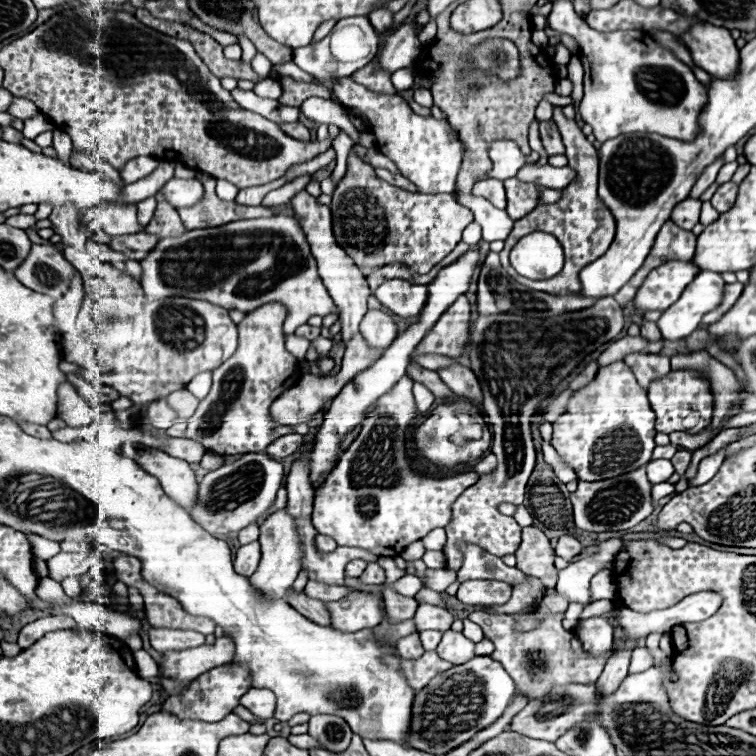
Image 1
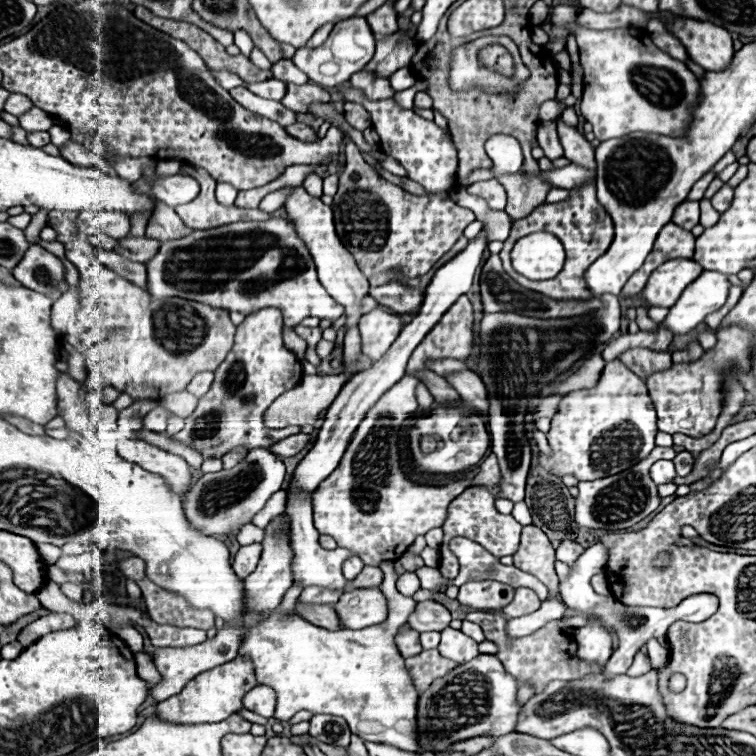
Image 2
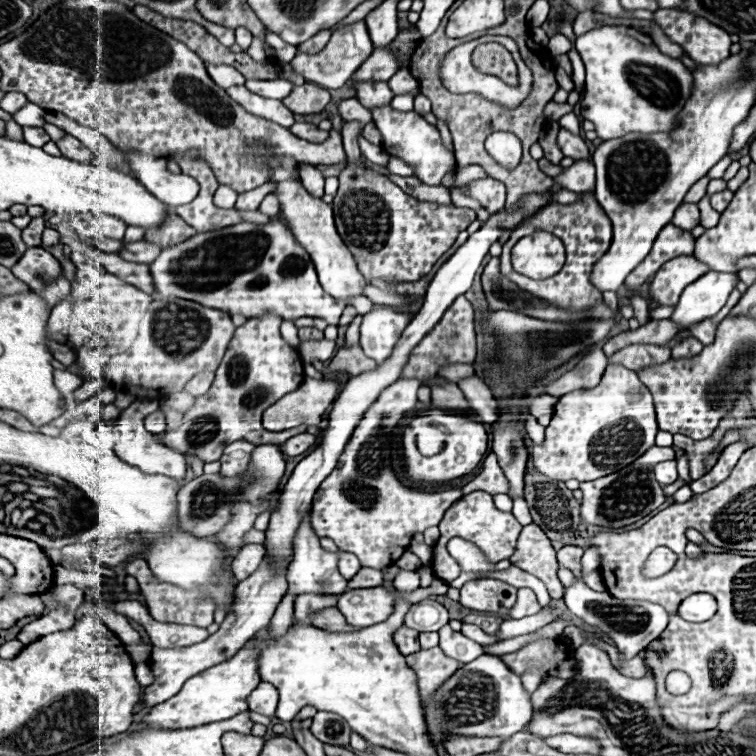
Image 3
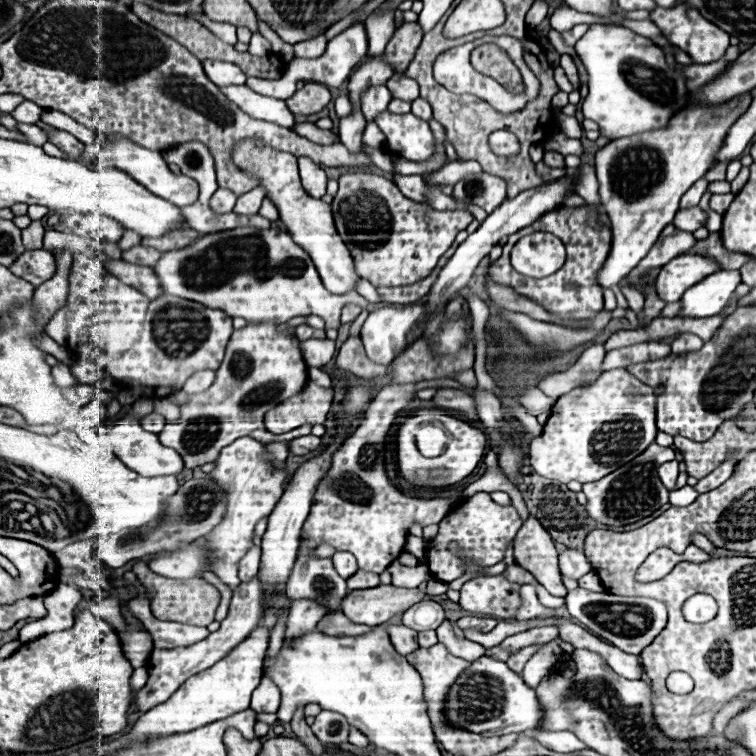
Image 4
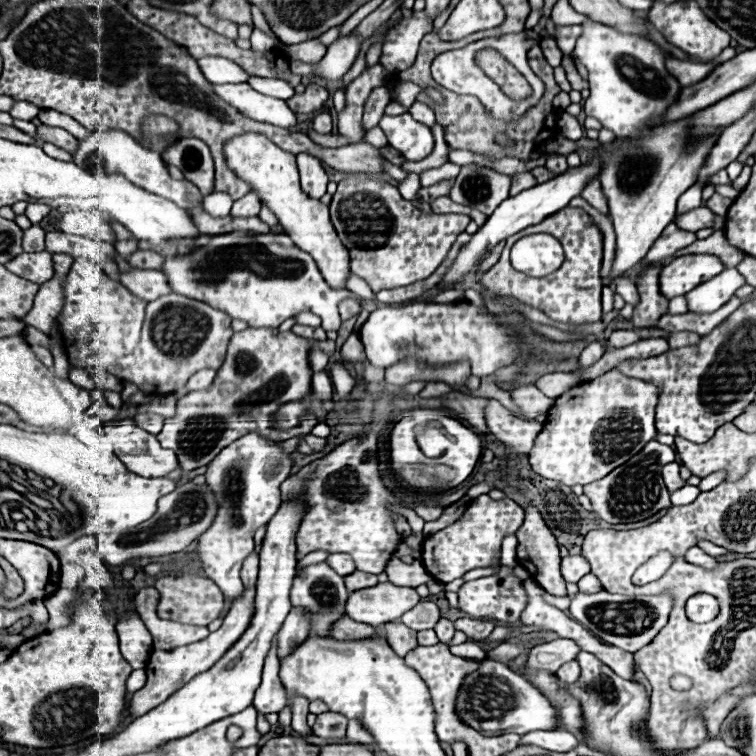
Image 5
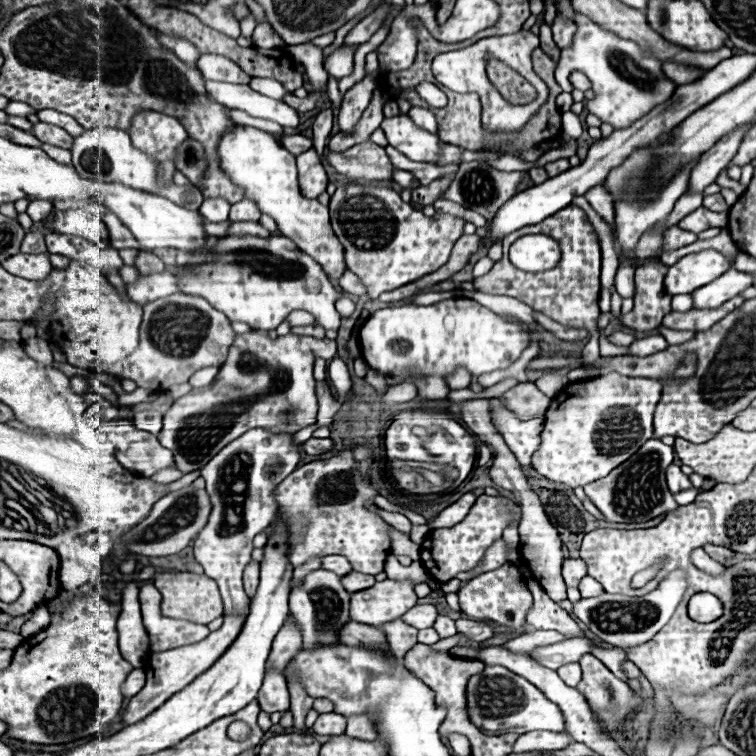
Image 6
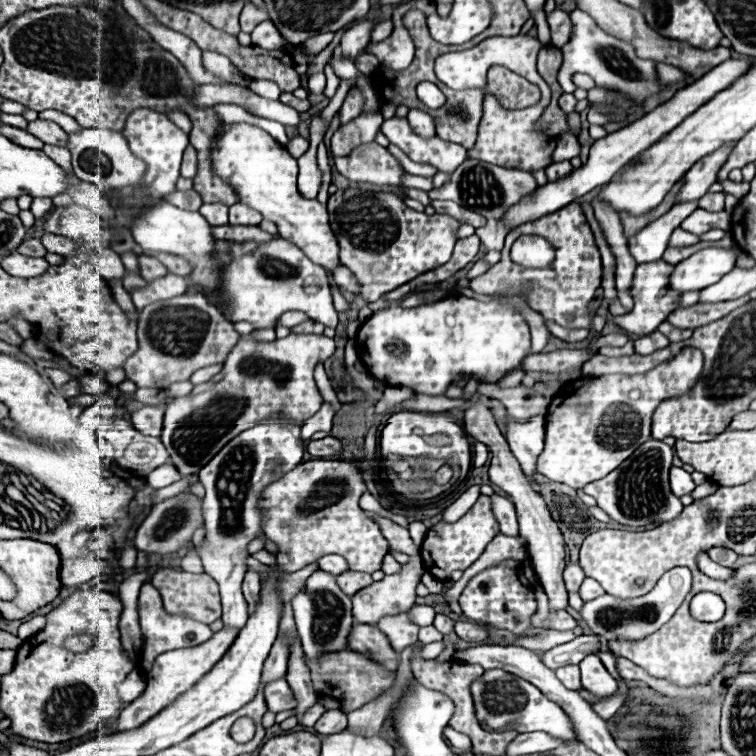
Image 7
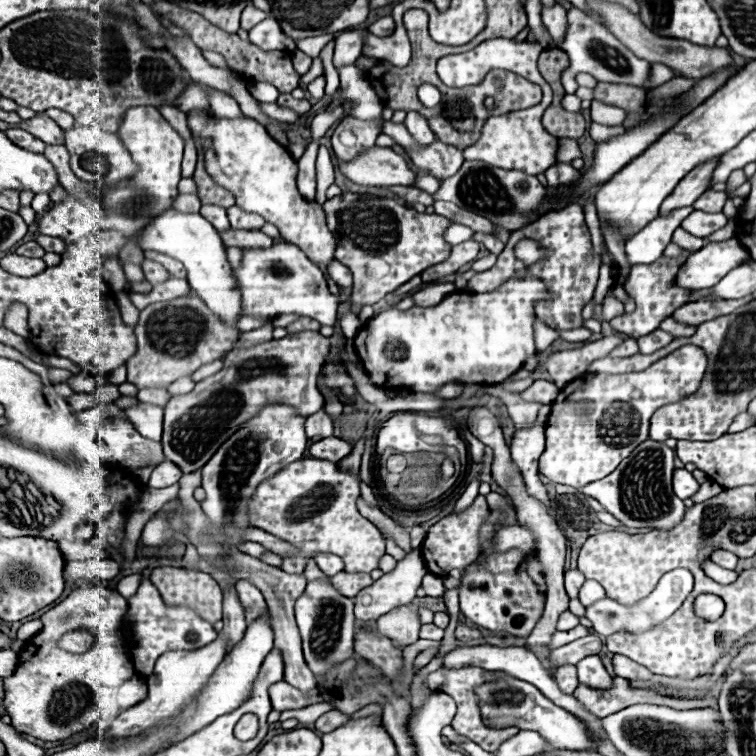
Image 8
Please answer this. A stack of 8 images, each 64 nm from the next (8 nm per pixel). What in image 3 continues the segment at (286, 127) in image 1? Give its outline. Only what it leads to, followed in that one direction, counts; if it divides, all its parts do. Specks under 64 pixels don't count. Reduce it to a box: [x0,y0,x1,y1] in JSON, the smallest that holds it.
[290,122,328,142]

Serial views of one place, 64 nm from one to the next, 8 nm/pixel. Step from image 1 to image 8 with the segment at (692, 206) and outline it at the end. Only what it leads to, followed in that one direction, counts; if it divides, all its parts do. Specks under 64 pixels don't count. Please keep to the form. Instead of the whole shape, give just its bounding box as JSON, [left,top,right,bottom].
[682,210,728,238]

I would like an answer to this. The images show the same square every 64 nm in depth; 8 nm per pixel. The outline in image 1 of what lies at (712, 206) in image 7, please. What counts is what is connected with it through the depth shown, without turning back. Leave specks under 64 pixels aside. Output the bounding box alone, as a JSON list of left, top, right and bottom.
[712,182,738,214]

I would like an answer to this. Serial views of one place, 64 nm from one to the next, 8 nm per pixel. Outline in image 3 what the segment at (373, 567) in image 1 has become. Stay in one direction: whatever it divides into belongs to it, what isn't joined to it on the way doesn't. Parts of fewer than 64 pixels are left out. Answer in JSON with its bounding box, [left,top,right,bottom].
[348,568,382,590]

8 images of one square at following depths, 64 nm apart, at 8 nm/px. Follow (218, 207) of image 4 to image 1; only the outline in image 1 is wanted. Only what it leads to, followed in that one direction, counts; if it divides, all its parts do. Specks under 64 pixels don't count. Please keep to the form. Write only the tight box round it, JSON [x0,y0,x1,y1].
[216,180,238,200]

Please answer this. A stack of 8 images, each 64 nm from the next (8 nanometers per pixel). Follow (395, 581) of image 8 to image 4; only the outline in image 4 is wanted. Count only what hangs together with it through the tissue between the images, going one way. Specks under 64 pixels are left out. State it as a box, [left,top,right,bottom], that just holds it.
[342,584,424,626]

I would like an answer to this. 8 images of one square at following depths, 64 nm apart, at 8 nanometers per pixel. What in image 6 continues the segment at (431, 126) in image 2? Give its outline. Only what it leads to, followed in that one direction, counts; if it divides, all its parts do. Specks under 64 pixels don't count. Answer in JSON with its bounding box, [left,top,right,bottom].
[380,116,462,166]

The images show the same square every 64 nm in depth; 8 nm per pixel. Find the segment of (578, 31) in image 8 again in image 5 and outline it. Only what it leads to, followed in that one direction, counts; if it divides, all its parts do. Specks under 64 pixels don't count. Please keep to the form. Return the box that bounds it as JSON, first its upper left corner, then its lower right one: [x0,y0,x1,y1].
[572,20,682,136]

